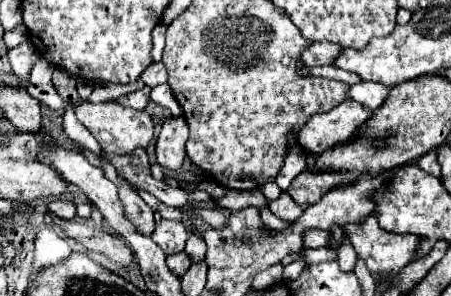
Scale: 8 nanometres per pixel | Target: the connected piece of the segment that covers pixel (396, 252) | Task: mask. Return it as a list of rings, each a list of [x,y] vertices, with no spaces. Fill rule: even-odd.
[[[370,215],[364,223],[348,223],[348,225],[336,225],[330,229],[330,243],[328,247],[338,251],[338,247],[344,243],[344,239],[350,241],[358,257],[362,257],[370,269],[370,273],[376,277],[380,271],[390,271],[392,275],[398,273],[402,267],[406,267],[412,261],[414,249],[418,247],[418,237],[414,235],[394,235],[386,233],[378,227],[378,221],[374,221],[374,215]]]

